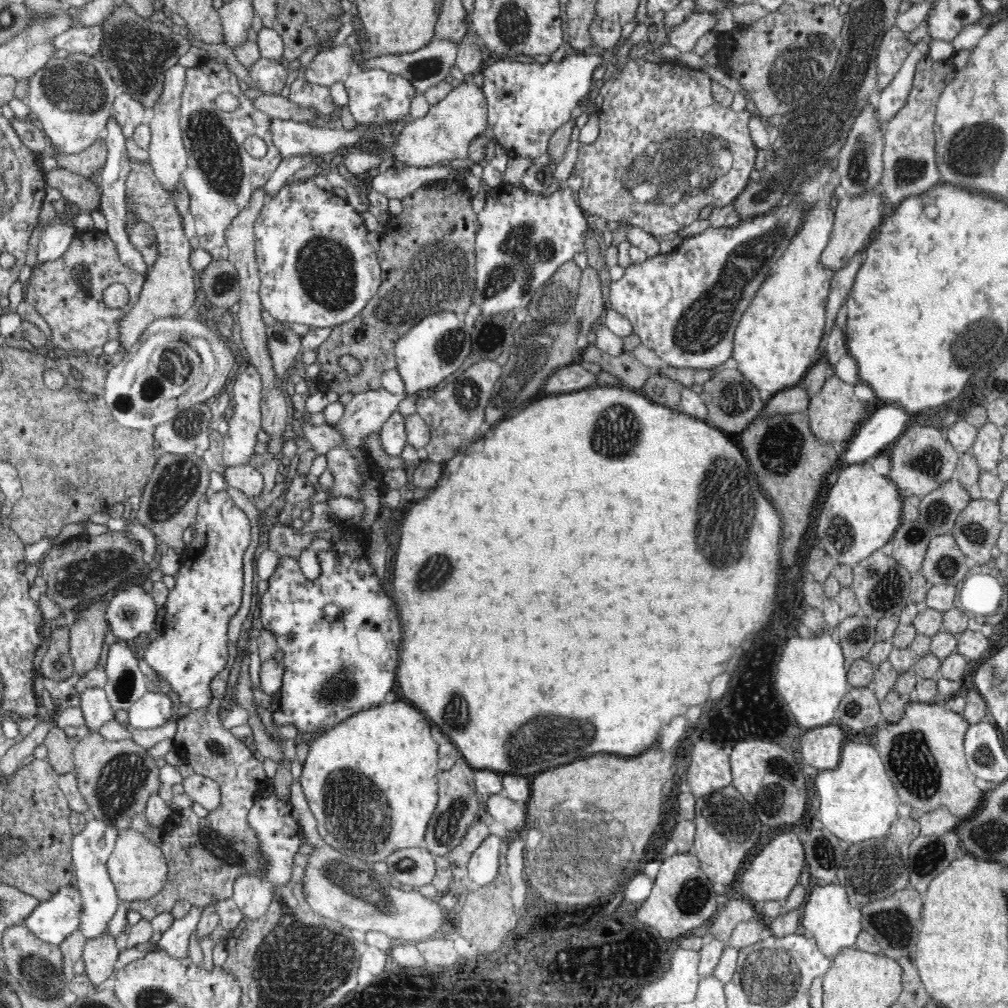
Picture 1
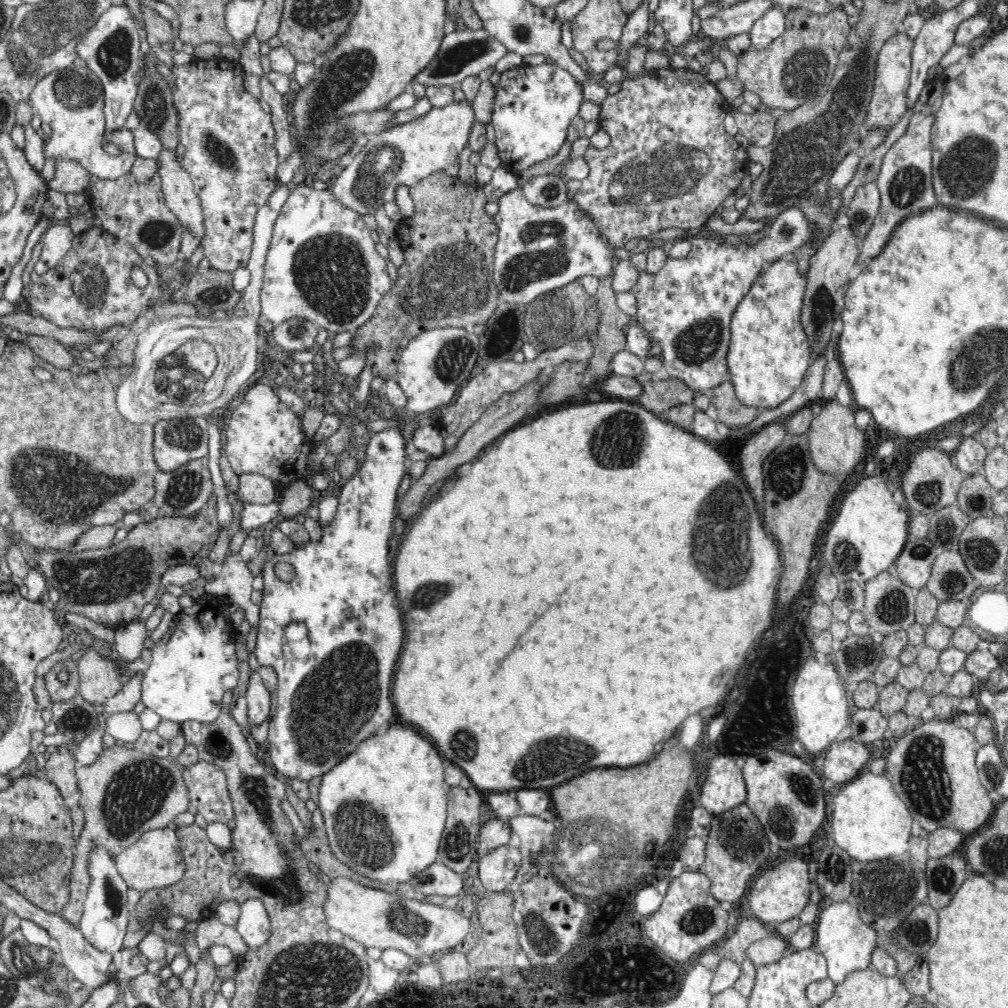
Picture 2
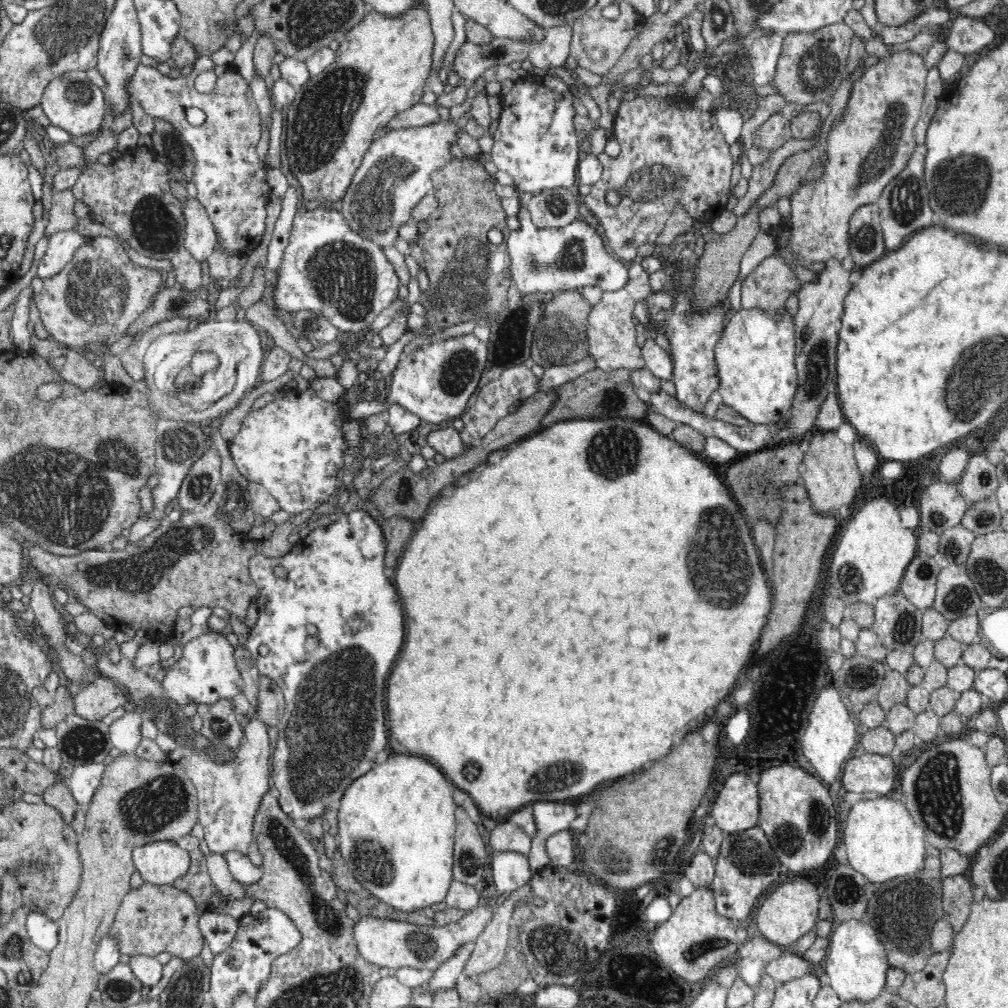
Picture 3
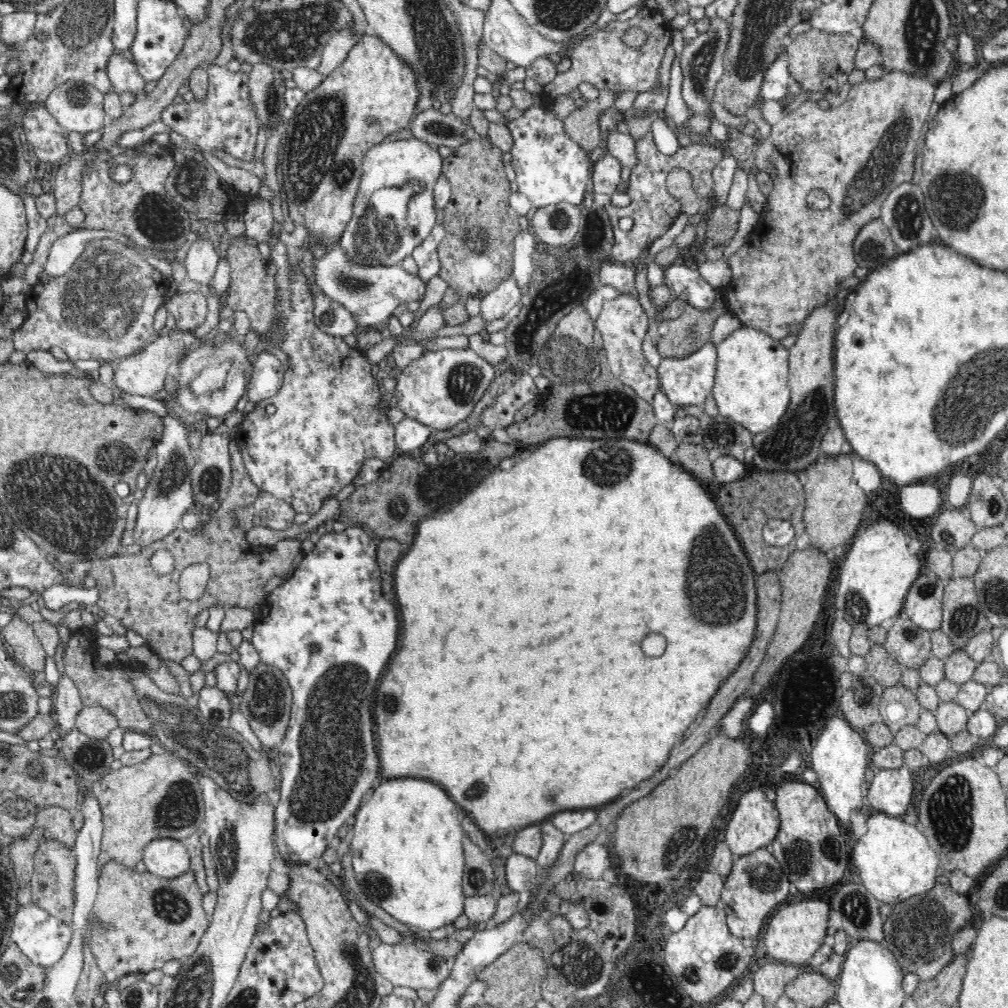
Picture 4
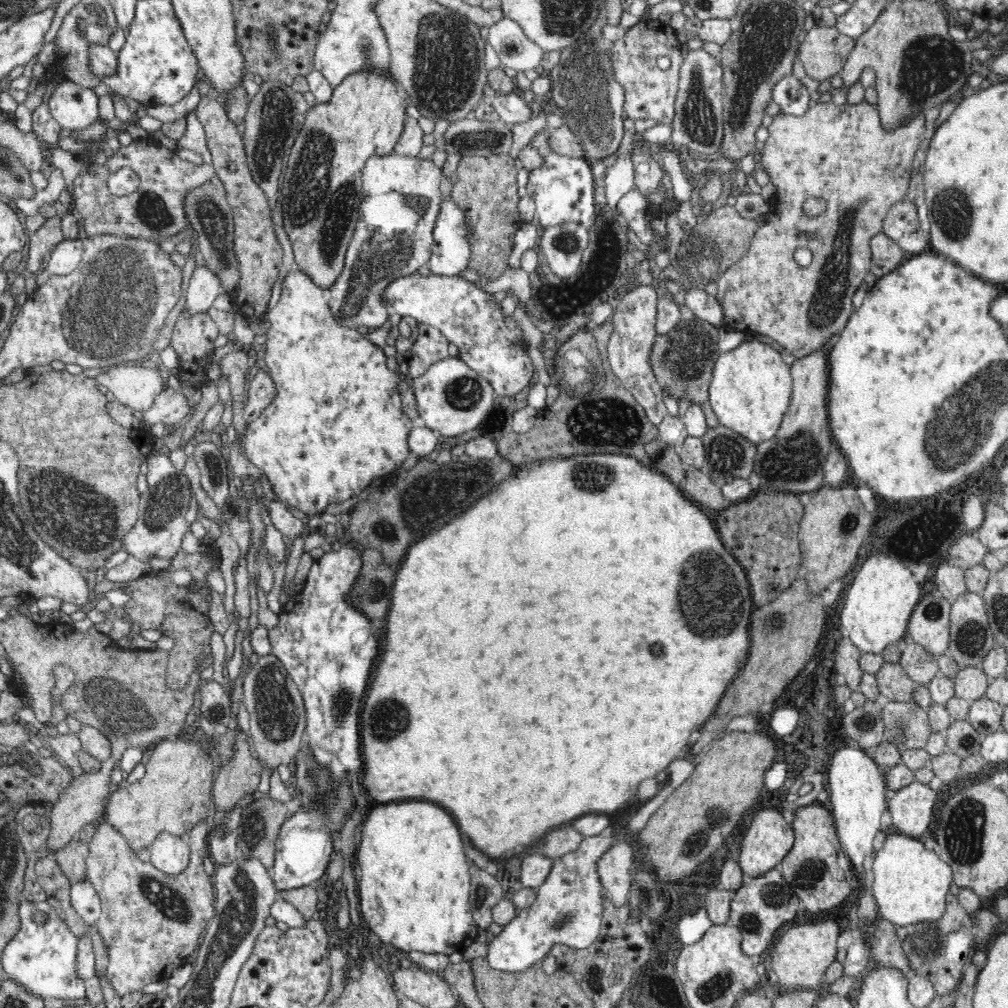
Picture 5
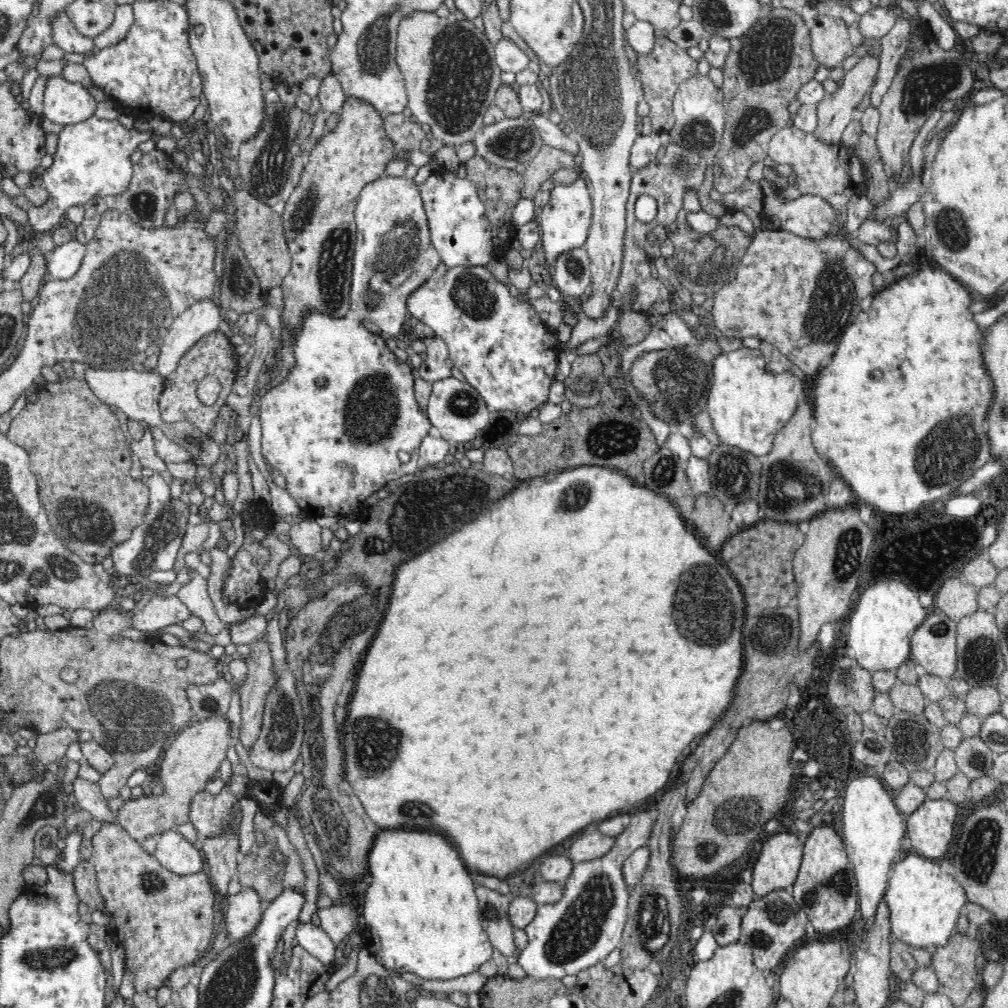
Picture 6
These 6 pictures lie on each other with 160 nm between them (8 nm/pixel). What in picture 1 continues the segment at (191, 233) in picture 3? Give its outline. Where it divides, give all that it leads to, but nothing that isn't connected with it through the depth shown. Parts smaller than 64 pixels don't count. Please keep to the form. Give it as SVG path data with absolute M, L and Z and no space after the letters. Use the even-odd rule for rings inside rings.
M179 62L170 66L164 74L164 84L162 84L162 94L158 96L156 104L149 113L147 124L150 127L151 142L147 152L149 153L149 162L153 171L166 190L172 192L178 188L178 180L181 180L181 174L186 168L186 150L183 144L183 137L179 118L181 117L180 103L181 94L187 83L187 67Z

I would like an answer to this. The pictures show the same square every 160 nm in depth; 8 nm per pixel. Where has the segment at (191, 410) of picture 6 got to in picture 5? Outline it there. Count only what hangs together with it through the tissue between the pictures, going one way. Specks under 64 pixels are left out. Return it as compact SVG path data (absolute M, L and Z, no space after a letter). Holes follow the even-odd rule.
M185 308L179 314L175 326L173 328L171 345L178 357L178 370L175 374L181 375L186 374L185 381L190 387L204 388L206 390L206 384L210 384L209 378L207 377L207 369L204 364L211 364L210 358L212 357L214 348L214 340L218 337L218 327L216 323L210 319L210 315L206 312L200 312L200 314L189 314ZM167 389L160 393L152 407L139 417L142 424L162 423L166 428L172 429L176 427L176 422L180 422L188 412L190 412L188 398L182 392Z

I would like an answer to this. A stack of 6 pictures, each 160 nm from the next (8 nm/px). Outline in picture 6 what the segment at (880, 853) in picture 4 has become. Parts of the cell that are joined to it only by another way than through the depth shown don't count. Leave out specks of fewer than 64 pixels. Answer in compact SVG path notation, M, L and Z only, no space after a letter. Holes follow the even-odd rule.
M908 854L894 866L889 877L884 902L890 909L890 930L893 938L911 948L934 948L946 946L955 932L960 910L965 904L963 887L950 874L946 874L936 861Z

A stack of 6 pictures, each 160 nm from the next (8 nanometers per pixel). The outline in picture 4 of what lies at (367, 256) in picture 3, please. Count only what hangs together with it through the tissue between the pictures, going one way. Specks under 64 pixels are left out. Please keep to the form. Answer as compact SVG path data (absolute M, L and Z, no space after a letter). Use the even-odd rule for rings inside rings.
M338 246L324 254L314 270L314 284L324 290L330 300L342 305L350 316L354 317L356 326L374 327L388 322L392 312L404 304L414 302L426 292L426 281L422 282L417 274L408 273L400 266L370 266L349 258L344 246Z

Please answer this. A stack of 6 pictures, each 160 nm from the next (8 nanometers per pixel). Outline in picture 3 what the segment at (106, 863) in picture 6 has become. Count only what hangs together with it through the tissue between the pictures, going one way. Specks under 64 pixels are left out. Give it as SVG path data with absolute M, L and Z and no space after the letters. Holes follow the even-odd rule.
M142 884L136 890L129 890L116 912L111 936L117 938L120 954L128 957L158 957L161 953L169 953L171 957L195 960L202 952L204 937L198 918L202 912L196 909L193 897L172 885Z

